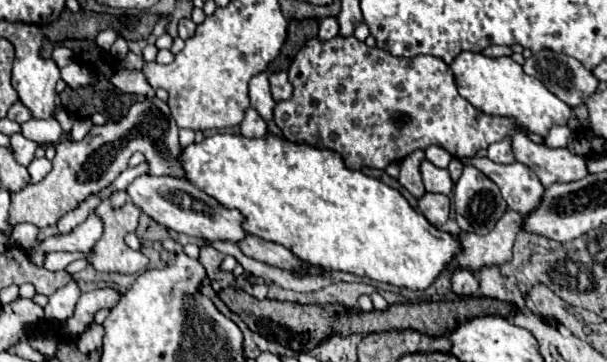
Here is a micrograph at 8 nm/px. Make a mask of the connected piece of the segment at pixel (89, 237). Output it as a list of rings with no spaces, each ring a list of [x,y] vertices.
[[[93,211],[71,233],[49,237],[49,239],[37,243],[27,253],[35,265],[43,265],[45,253],[49,253],[49,251],[81,251],[81,253],[87,253],[95,247],[95,243],[101,239],[101,235],[103,235],[103,221]]]

